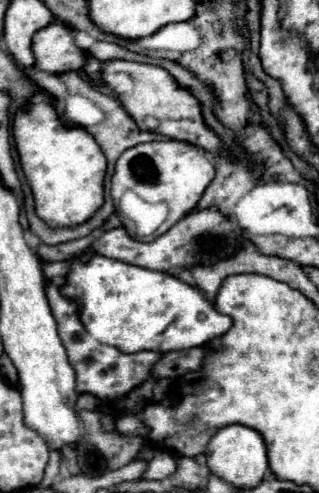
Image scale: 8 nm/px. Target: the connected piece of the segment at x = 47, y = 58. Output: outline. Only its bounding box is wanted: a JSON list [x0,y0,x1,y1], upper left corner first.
[32,20,88,74]

